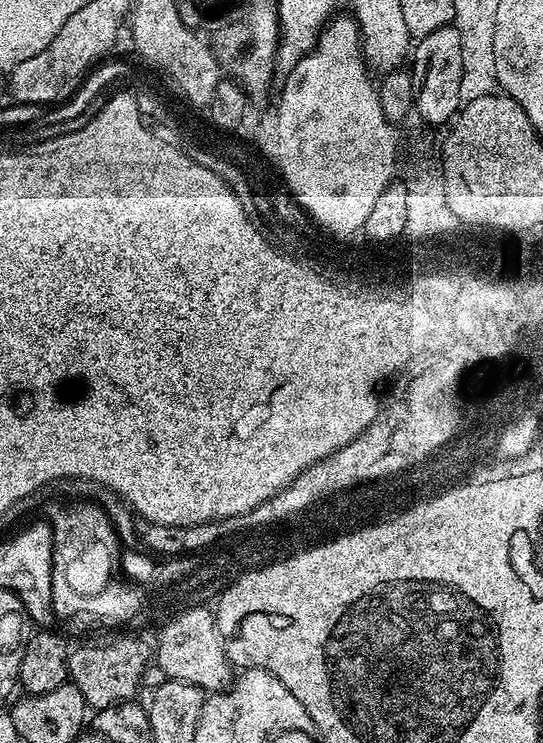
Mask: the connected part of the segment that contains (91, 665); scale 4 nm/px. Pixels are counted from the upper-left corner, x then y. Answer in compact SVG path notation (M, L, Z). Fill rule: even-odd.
M120 636L109 644L88 644L85 648L73 647L68 653L68 674L70 682L82 690L82 698L88 703L89 709L99 710L106 706L121 704L123 700L131 700L137 694L136 687L148 668L148 644L136 636Z

